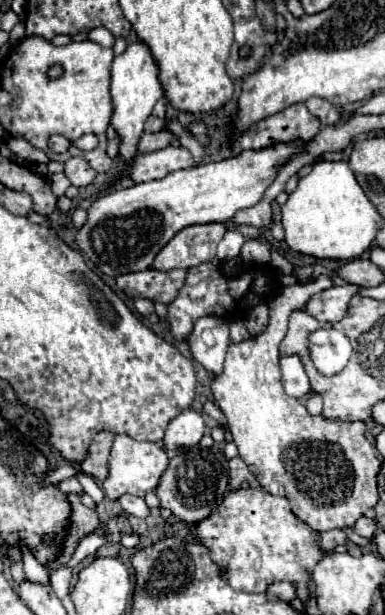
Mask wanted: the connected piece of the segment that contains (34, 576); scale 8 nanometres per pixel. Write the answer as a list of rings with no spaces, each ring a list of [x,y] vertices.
[[[26,546],[22,548],[22,562],[24,562],[24,572],[26,572],[26,578],[28,578],[28,580],[43,585],[50,583],[47,568],[40,564],[36,558],[30,554],[30,550],[28,550]]]

